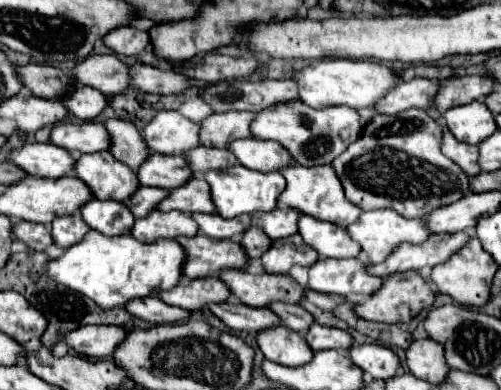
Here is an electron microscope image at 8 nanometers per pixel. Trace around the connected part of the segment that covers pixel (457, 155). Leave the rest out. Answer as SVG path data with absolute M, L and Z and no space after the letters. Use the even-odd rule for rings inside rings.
M444 128L444 140L442 140L442 152L452 158L468 176L478 176L482 170L476 164L478 160L478 146L466 144L466 142L458 142L448 128Z

